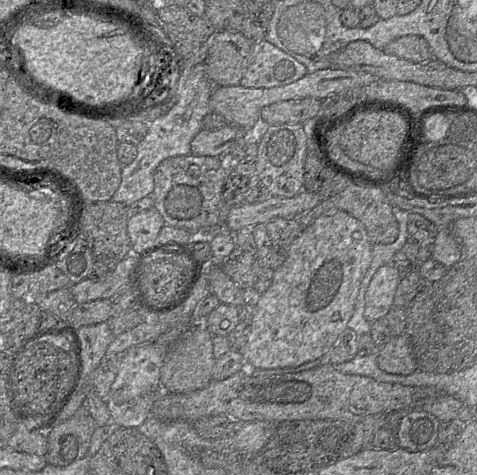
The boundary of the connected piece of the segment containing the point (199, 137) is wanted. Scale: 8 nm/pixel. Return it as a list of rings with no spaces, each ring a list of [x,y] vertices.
[[[234,125],[217,130],[201,129],[191,142],[194,154],[224,157],[228,149],[237,142],[244,142],[244,132]]]

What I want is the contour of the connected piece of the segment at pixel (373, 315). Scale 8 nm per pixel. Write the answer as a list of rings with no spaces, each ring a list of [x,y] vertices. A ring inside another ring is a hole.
[[[392,264],[378,268],[365,292],[364,317],[369,322],[385,318],[393,307],[393,300],[400,281],[400,271]]]

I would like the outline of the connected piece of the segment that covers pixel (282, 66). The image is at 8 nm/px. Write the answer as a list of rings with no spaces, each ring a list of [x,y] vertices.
[[[265,39],[254,41],[250,64],[240,84],[272,88],[291,84],[308,73],[304,64]]]

